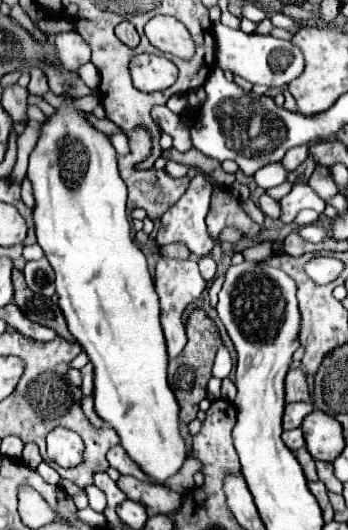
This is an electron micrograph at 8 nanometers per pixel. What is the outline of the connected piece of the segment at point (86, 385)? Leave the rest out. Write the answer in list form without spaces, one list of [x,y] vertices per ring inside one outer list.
[[[87,363],[87,365],[81,369],[81,373],[83,373],[83,385],[81,385],[83,395],[91,395],[91,393],[93,393],[93,365]]]

